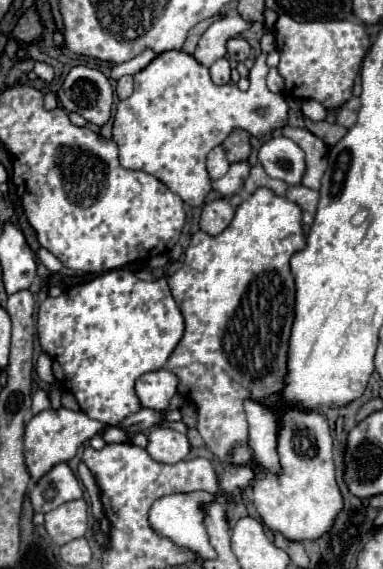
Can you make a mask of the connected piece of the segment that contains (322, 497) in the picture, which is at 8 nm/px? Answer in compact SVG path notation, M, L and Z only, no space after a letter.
M290 409L280 419L278 455L282 473L272 475L258 469L252 487L254 505L264 525L282 533L290 541L314 541L334 527L338 513L344 509L344 499L336 483L332 463L332 437L328 421L320 413L304 413Z

